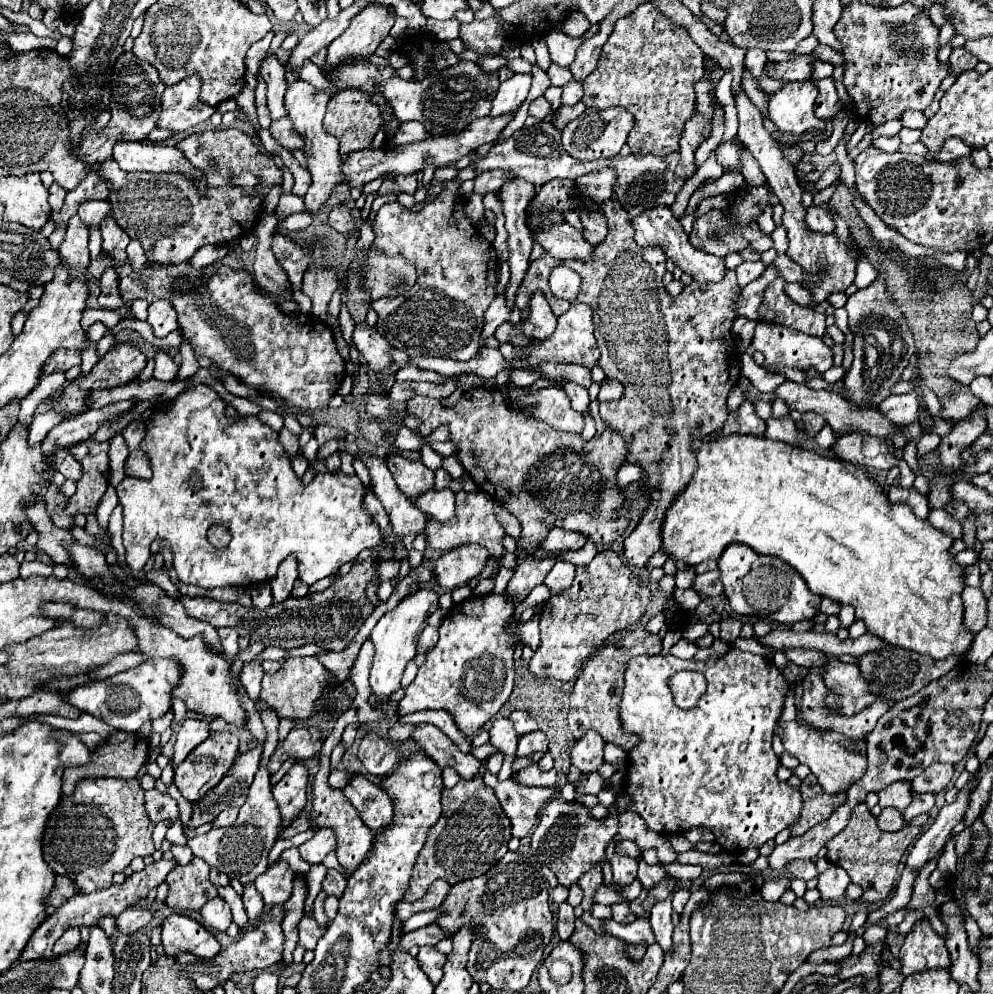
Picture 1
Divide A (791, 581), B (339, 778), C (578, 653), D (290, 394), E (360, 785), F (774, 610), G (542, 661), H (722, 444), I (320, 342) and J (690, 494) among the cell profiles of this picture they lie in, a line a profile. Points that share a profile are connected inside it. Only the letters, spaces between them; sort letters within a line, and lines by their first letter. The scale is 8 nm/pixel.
A F
B
C G
D I
E
H J

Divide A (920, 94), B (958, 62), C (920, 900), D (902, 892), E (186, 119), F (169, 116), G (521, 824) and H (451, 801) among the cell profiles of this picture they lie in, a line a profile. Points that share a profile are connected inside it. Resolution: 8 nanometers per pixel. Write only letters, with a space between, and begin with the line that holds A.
A
B
C
D
E F
G
H

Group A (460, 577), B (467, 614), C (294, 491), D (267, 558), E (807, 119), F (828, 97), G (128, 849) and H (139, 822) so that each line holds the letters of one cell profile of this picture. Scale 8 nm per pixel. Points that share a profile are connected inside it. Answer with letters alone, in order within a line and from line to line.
A
B
C D
E
F
G H

